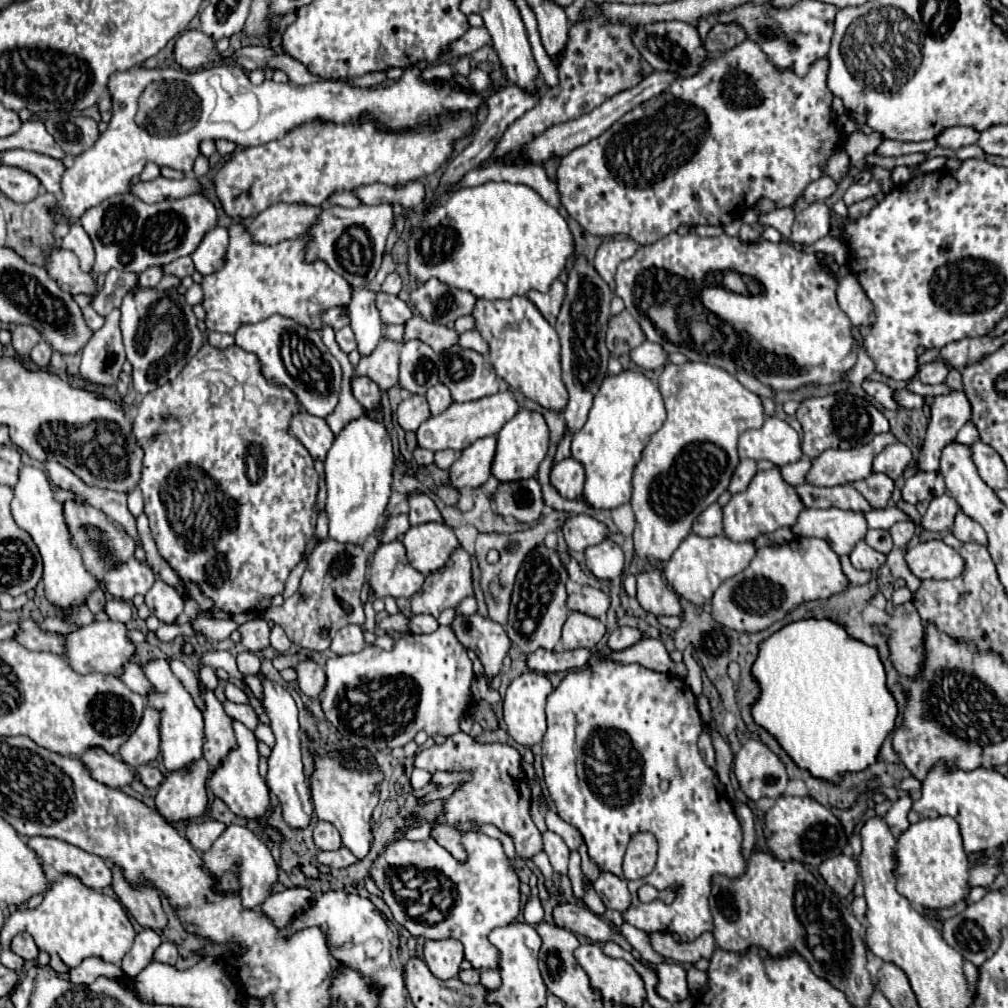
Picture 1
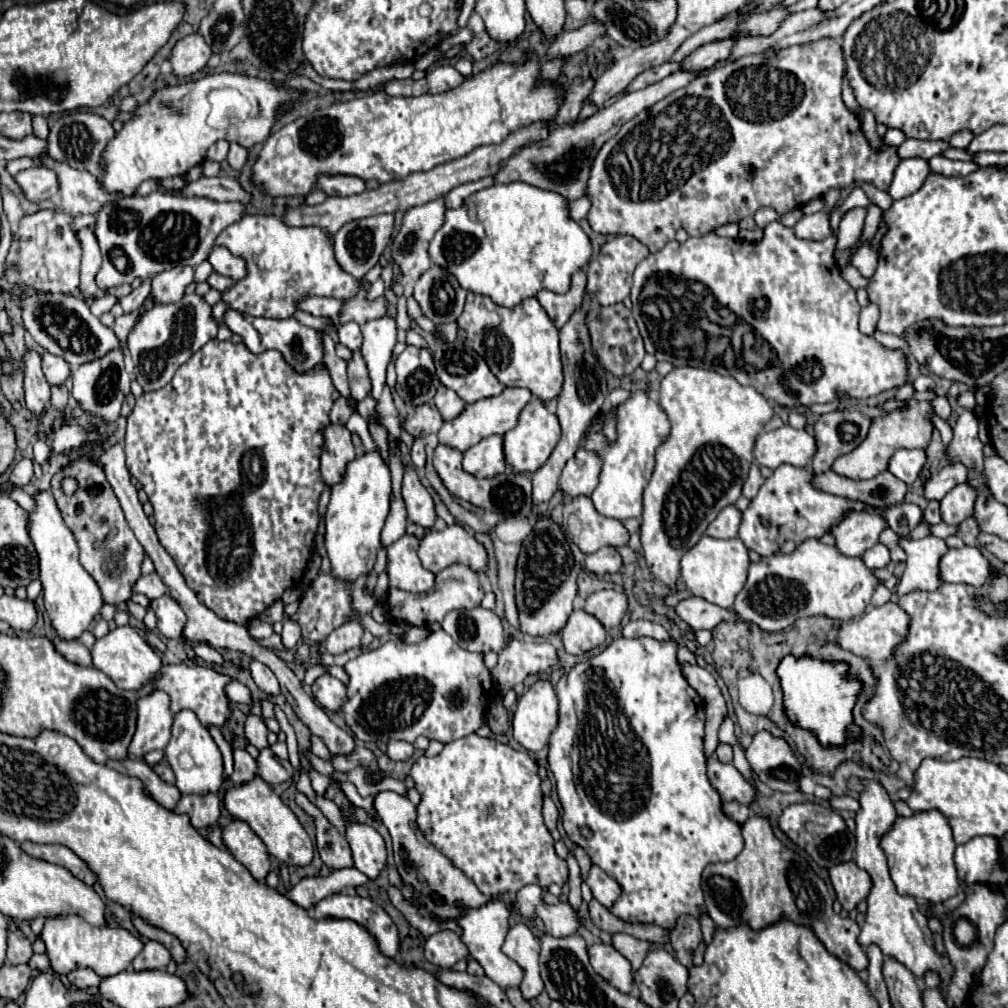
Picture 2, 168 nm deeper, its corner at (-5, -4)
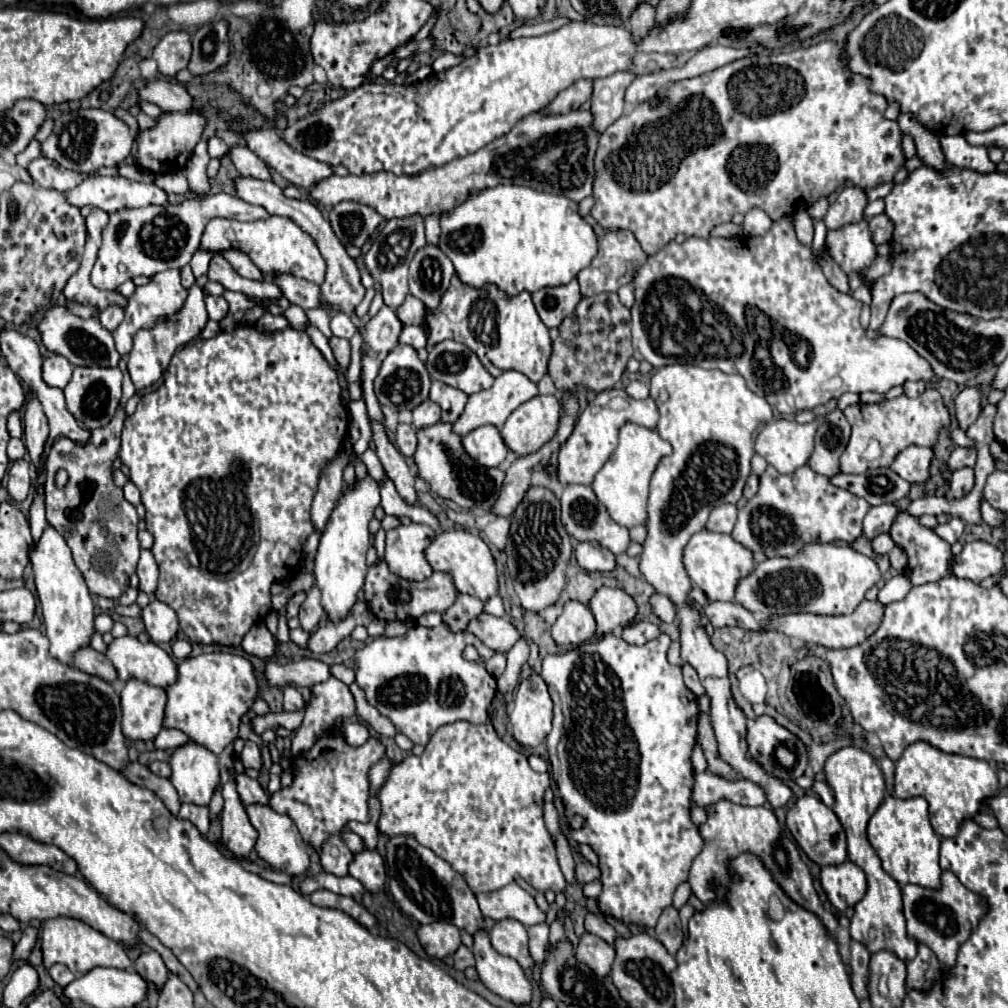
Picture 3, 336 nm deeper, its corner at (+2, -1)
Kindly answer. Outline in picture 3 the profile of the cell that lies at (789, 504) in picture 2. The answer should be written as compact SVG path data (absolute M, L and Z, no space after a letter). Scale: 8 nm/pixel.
M767 466L759 478L757 494L739 510L731 536L751 552L765 552L767 558L793 556L809 542L827 544L835 538L853 542L861 536L861 520L869 508L865 500L833 486L827 476L813 472L809 466L801 466L787 476Z

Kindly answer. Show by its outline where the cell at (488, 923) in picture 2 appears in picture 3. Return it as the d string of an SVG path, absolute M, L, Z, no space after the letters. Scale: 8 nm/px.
M487 928L475 932L471 952L477 960L479 978L491 992L499 994L505 1000L511 1000L513 1004L529 1004L531 982L527 980L517 960L501 956L491 948Z

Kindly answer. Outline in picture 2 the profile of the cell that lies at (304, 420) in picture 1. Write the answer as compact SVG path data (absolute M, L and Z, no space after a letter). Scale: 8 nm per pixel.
M330 425L324 431L326 445L320 457L322 461L322 479L326 487L334 487L340 483L340 475L344 475L344 467L356 457L356 449L350 441L350 433L346 427Z

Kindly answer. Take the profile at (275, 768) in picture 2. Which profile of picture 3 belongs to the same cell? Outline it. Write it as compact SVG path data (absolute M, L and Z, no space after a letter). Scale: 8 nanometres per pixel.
M247 740L247 742L245 742L245 748L243 748L243 752L239 754L239 758L241 758L241 764L243 764L245 768L253 768L253 770L261 770L261 768L263 768L261 749L253 741Z

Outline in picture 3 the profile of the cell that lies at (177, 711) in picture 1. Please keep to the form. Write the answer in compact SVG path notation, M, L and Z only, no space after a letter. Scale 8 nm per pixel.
M187 742L173 750L169 764L173 770L169 780L179 792L179 800L199 806L209 804L219 784L217 756L203 744Z

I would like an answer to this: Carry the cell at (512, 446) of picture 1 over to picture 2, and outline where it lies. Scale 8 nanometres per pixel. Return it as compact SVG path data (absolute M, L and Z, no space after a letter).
M532 399L520 413L518 417L518 423L514 429L510 429L506 435L504 435L504 455L506 455L506 461L508 465L512 465L518 473L520 471L528 471L528 473L534 473L536 469L540 469L546 459L550 457L552 449L556 447L560 439L560 421L556 419L554 413L548 411L546 403L540 401L540 399Z

